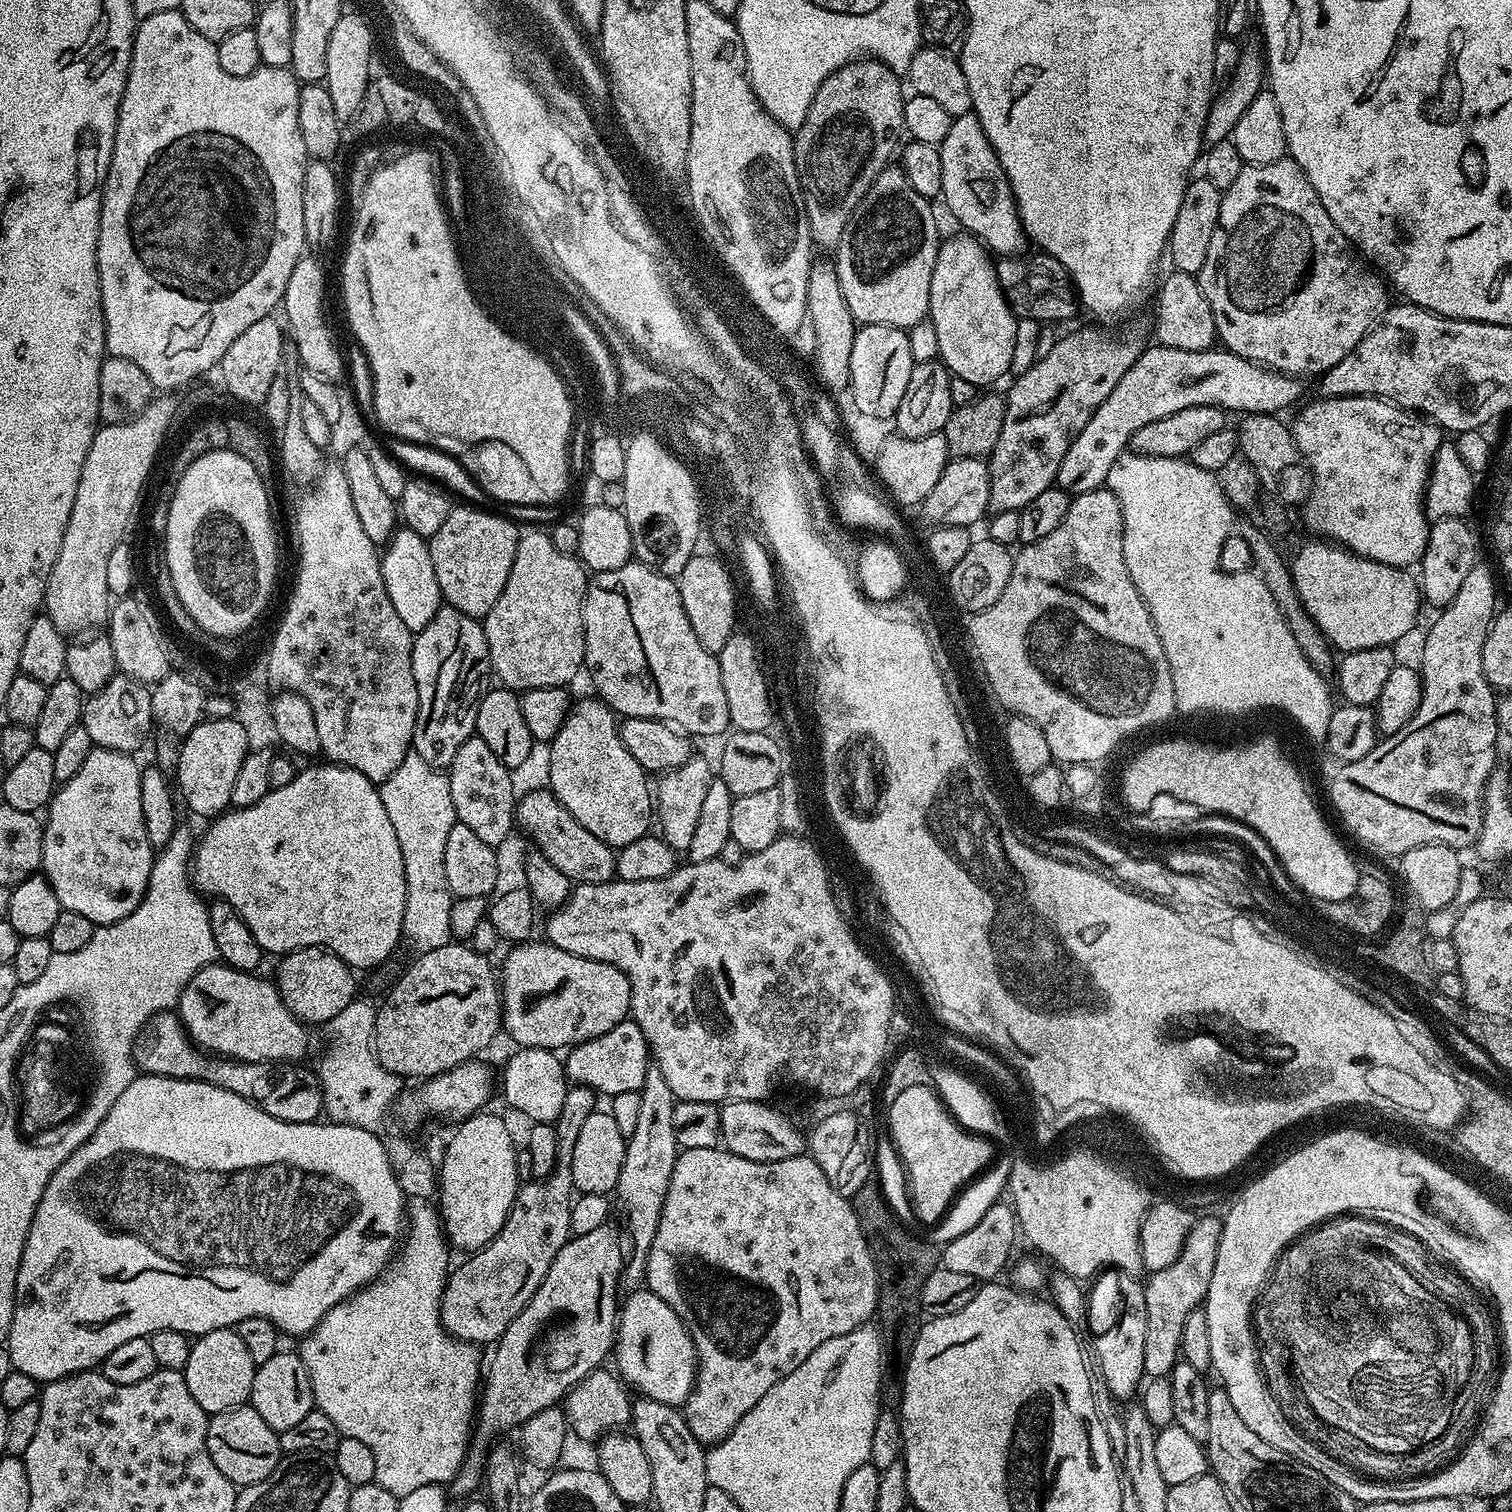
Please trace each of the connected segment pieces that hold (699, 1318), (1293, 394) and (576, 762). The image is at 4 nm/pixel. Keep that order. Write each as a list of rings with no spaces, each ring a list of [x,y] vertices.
[[[720,1146],[683,1149],[676,1157],[674,1174],[670,1178],[654,1242],[648,1247],[644,1275],[647,1291],[658,1294],[658,1298],[662,1298],[662,1302],[666,1302],[670,1310],[678,1314],[696,1347],[696,1385],[688,1395],[684,1420],[690,1426],[694,1438],[698,1438],[705,1446],[715,1446],[725,1440],[734,1426],[742,1422],[744,1415],[758,1406],[758,1398],[762,1398],[762,1394],[766,1394],[774,1382],[782,1382],[790,1370],[798,1370],[798,1366],[802,1366],[802,1362],[806,1362],[806,1358],[810,1358],[810,1354],[814,1354],[822,1342],[830,1342],[830,1338],[838,1338],[838,1334],[850,1334],[850,1330],[869,1323],[877,1311],[880,1299],[876,1264],[872,1260],[872,1251],[868,1248],[851,1199],[838,1194],[838,1190],[826,1182],[826,1174],[822,1174],[818,1162],[814,1162],[808,1154],[786,1158],[782,1162],[750,1162],[750,1158],[738,1158],[738,1154]]]
[[[1159,346],[1145,347],[1144,351],[1122,374],[1118,386],[1094,410],[1090,422],[1067,448],[1057,476],[1057,485],[1070,494],[1089,492],[1105,487],[1110,466],[1114,466],[1121,452],[1129,447],[1132,435],[1146,422],[1178,414],[1190,406],[1215,404],[1221,410],[1239,414],[1280,414],[1300,395],[1304,388],[1297,377],[1273,372],[1255,360],[1247,360],[1227,350],[1216,352],[1215,347],[1198,350],[1174,350]]]
[[[591,698],[592,700],[577,699],[568,711],[566,722],[562,730],[550,742],[552,748],[548,752],[548,781],[547,787],[558,798],[562,806],[575,820],[594,838],[598,838],[602,843],[607,844],[613,850],[625,848],[630,842],[638,838],[649,835],[651,826],[654,824],[654,792],[648,788],[649,773],[626,750],[626,746],[620,737],[620,726],[617,713],[613,712],[603,700]]]

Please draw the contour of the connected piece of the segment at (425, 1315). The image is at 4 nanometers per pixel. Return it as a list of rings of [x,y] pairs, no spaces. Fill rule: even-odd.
[[[421,1196],[411,1197],[406,1204],[406,1235],[388,1267],[372,1283],[364,1285],[359,1292],[352,1293],[347,1300],[338,1302],[338,1306],[331,1308],[318,1322],[318,1326],[314,1326],[314,1330],[303,1337],[298,1344],[300,1361],[304,1363],[310,1374],[315,1407],[322,1414],[326,1414],[326,1418],[330,1418],[334,1426],[338,1426],[341,1436],[358,1438],[358,1442],[366,1442],[366,1446],[370,1446],[370,1450],[374,1453],[375,1483],[390,1490],[390,1494],[394,1494],[397,1498],[410,1494],[410,1490],[418,1490],[418,1486],[447,1485],[451,1482],[460,1472],[464,1455],[468,1453],[470,1433],[474,1428],[474,1413],[478,1408],[478,1389],[482,1384],[481,1349],[471,1344],[469,1340],[459,1340],[458,1337],[451,1336],[440,1321],[440,1303],[450,1271],[448,1252],[450,1253],[450,1248],[446,1243],[442,1221],[433,1201],[424,1200]]]

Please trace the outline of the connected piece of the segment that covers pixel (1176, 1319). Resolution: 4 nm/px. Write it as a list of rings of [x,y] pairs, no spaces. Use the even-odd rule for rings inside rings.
[[[1200,1216],[1198,1223],[1192,1227],[1192,1235],[1186,1238],[1186,1246],[1182,1254],[1174,1262],[1174,1266],[1166,1266],[1166,1270],[1151,1273],[1144,1284],[1146,1294],[1146,1314],[1148,1315],[1148,1333],[1146,1334],[1145,1373],[1149,1377],[1168,1376],[1172,1367],[1178,1363],[1180,1343],[1182,1342],[1182,1326],[1186,1326],[1186,1318],[1190,1310],[1201,1307],[1208,1295],[1208,1283],[1211,1271],[1188,1271],[1196,1264],[1195,1248],[1215,1250],[1220,1246],[1220,1226],[1222,1220],[1217,1216]]]

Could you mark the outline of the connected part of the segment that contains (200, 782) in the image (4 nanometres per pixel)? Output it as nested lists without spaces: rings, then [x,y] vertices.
[[[205,718],[183,737],[174,784],[178,789],[179,799],[181,801],[184,799],[188,803],[189,810],[196,816],[215,818],[232,803],[234,781],[238,778],[238,770],[242,767],[242,758],[246,758],[250,750],[248,732],[238,721],[236,718],[231,720]]]

